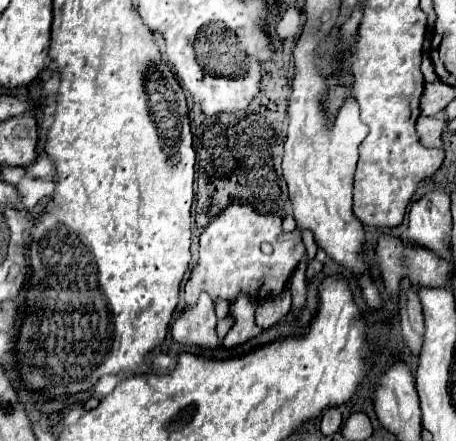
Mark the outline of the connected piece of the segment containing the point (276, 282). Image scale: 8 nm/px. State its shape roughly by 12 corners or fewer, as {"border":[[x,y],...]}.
{"border":[[230,204],[202,232],[186,308],[278,296],[306,248]]}

